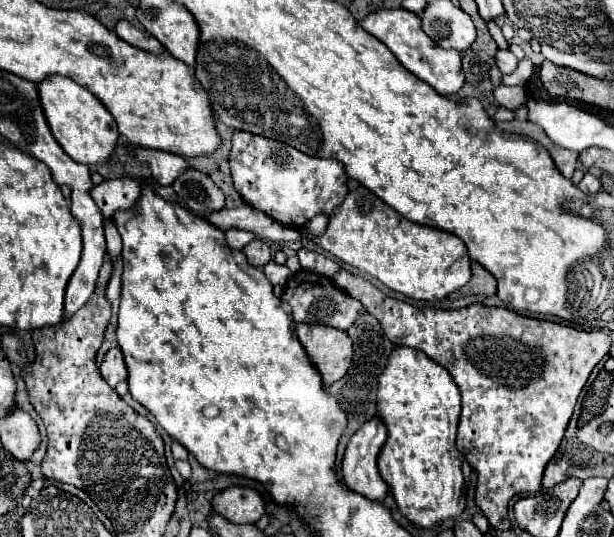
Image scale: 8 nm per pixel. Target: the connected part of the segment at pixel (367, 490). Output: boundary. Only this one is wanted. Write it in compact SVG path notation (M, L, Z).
M371 418L367 424L363 424L363 428L359 428L351 436L347 450L345 450L345 458L341 462L341 474L343 474L345 486L351 492L361 494L373 502L383 502L389 492L389 486L383 482L383 478L379 476L379 470L377 470L377 454L379 454L381 446L385 444L385 440L387 440L385 426L379 422L379 418Z

